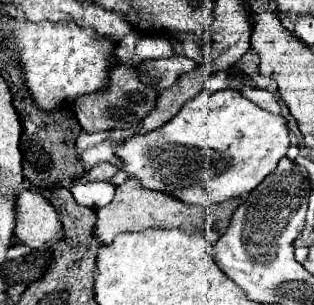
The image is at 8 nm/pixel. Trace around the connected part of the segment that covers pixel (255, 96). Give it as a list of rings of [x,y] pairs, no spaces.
[[[244,85],[240,91],[242,91],[244,97],[248,97],[248,99],[254,101],[256,105],[264,107],[266,111],[270,111],[270,113],[280,113],[280,105],[278,105],[276,97],[274,97],[270,91],[258,89],[258,87],[250,87],[250,85]]]

